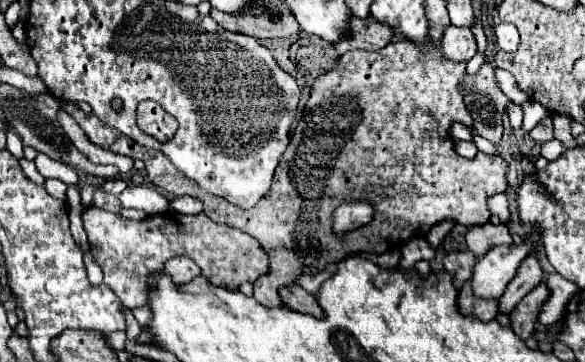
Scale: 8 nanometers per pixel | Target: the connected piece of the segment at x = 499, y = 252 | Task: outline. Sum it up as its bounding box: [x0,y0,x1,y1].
[472,244,532,300]

